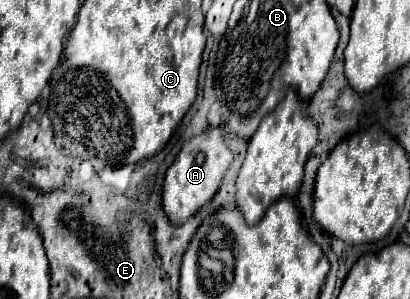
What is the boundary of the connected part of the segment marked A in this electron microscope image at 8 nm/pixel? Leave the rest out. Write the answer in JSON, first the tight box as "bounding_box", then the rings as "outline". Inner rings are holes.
{"bounding_box":[163,127,233,223],"outline":[[[207,127],[203,133],[183,141],[181,151],[177,153],[175,161],[165,173],[165,185],[163,185],[163,211],[167,217],[175,223],[185,223],[191,215],[197,213],[219,189],[221,179],[225,171],[229,169],[233,161],[233,153],[229,151],[225,143],[225,129],[219,127]]]}

